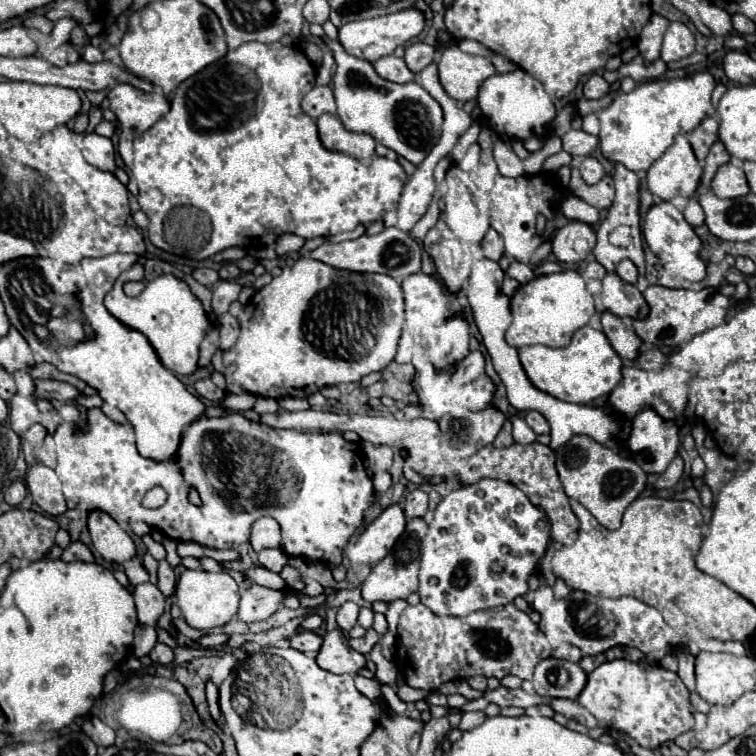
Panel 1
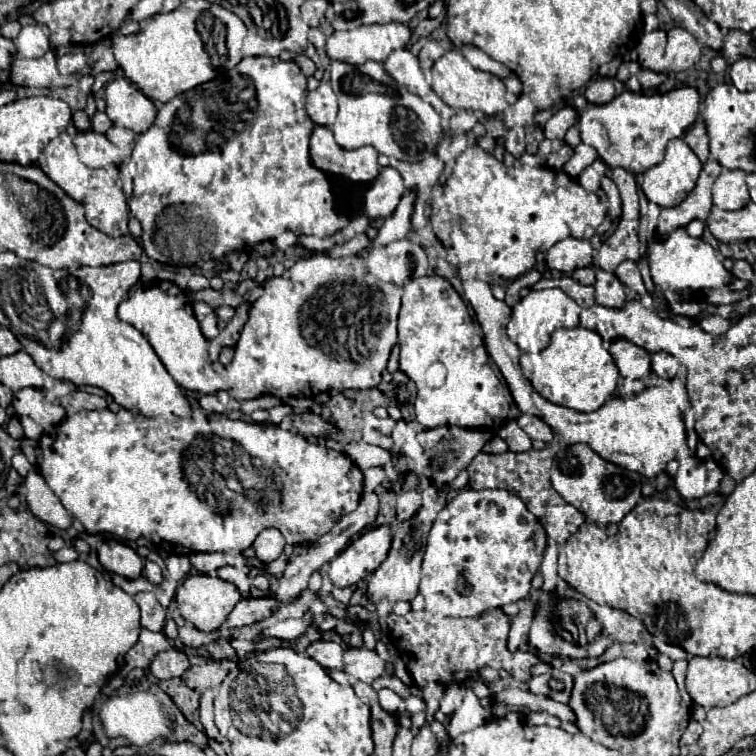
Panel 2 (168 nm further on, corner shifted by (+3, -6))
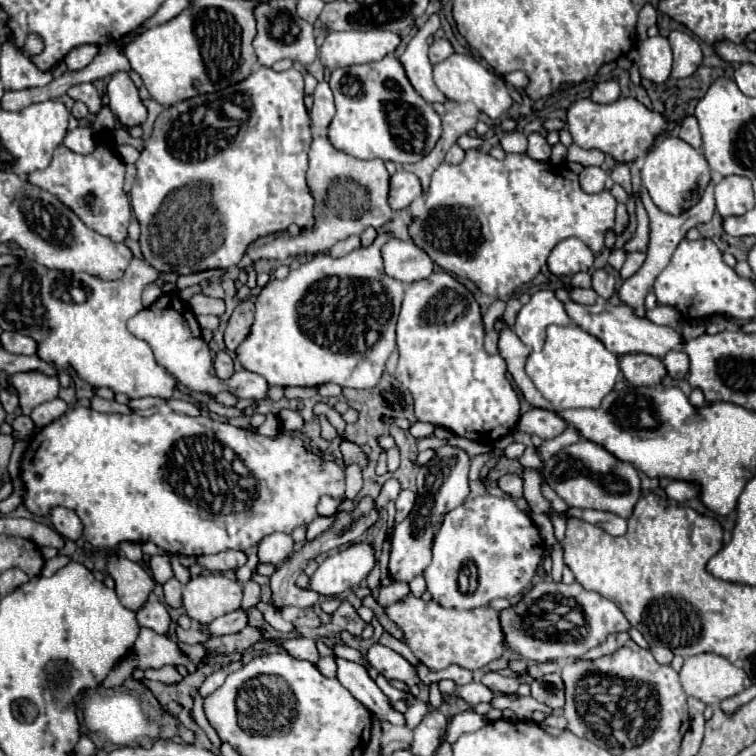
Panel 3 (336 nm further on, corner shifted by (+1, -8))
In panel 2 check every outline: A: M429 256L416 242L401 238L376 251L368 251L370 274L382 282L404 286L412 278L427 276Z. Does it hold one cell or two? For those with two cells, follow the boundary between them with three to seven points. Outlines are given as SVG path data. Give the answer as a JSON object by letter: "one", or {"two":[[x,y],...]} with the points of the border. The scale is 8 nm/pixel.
{"A":"one"}

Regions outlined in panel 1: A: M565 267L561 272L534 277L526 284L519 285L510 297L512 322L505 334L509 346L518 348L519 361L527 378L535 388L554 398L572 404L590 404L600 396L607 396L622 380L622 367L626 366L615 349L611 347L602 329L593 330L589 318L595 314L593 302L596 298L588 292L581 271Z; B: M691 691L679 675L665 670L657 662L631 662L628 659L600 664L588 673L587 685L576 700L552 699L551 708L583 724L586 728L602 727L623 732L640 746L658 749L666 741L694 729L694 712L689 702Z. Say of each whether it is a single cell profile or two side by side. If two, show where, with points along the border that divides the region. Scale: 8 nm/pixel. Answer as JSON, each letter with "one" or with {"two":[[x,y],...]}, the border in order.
{"A":{"two":[[590,324],[579,327],[563,347],[549,347],[537,343],[518,349]]},"B":{"two":[[575,701],[578,701],[594,717],[599,725]]}}

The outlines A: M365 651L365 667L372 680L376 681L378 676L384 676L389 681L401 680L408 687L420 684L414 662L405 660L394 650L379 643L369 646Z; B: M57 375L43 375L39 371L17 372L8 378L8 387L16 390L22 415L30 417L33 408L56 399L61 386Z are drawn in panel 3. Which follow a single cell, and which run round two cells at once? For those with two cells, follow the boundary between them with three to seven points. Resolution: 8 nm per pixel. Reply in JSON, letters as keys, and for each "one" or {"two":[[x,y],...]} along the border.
{"A":"one","B":"one"}

